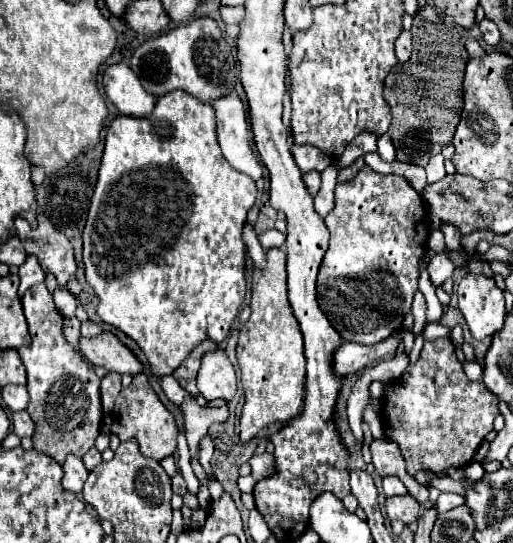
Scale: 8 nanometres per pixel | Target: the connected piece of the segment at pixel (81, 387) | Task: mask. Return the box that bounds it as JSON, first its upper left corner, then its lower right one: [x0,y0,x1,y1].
[19,283,103,463]

